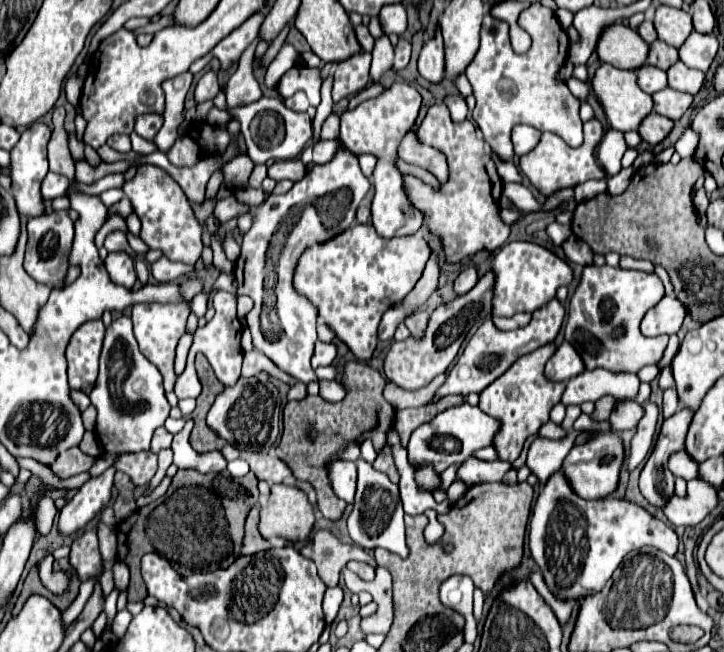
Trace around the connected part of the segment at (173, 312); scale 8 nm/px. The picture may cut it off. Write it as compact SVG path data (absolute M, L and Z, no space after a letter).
M137 303L132 306L131 320L133 323L133 332L140 351L152 361L162 377L164 377L164 389L172 391L178 375L174 373L174 351L178 345L178 339L186 331L186 319L190 315L190 309L186 305L158 305L158 303Z

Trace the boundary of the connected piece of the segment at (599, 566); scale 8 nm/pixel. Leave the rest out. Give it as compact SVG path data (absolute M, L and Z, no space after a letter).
M556 471L542 485L534 503L528 545L550 591L562 599L582 599L594 591L602 591L620 561L634 549L652 545L668 555L676 555L678 535L640 505L616 497L606 501L586 501L578 497L574 489L570 489L566 475Z

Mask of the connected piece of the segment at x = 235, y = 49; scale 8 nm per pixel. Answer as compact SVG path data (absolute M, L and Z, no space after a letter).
M254 13L238 29L234 29L228 37L224 37L207 55L195 61L190 66L189 71L192 74L198 73L212 58L220 61L220 71L228 71L232 65L238 63L238 59L244 53L244 49L256 39L264 17L266 17L264 13Z

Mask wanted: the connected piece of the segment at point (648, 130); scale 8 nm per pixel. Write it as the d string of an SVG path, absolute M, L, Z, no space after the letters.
M650 113L650 115L644 119L644 123L640 125L638 133L642 135L642 139L644 139L646 143L650 143L650 145L654 147L654 145L662 143L662 141L670 135L672 129L674 129L674 121L670 121L668 117L662 117L662 115L658 115L658 113Z

